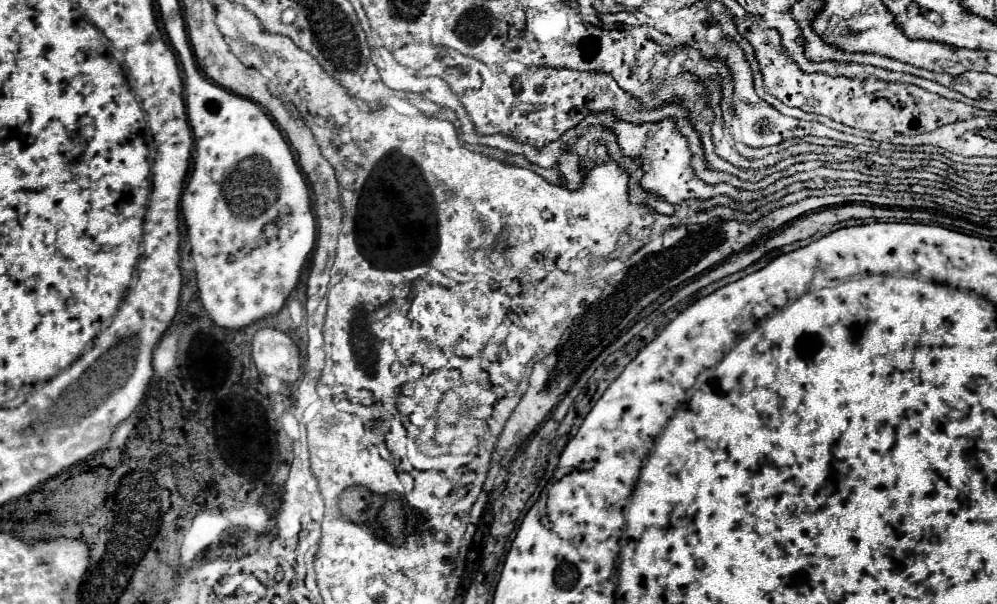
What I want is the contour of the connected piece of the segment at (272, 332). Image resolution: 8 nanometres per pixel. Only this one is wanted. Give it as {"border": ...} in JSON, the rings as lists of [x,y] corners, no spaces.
{"border":[[[260,329],[252,339],[252,357],[260,373],[292,385],[300,377],[300,349],[276,329]]]}

